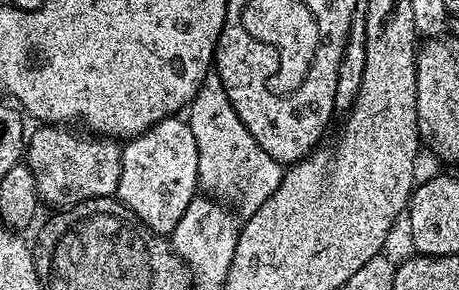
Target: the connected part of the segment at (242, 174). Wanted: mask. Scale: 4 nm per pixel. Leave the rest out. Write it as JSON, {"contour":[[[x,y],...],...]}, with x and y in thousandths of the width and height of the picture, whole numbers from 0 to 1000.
{"contour":[[[473,248],[444,272],[429,331],[414,352],[410,417],[418,469],[427,469],[431,634],[451,672],[475,690],[503,683],[514,707],[527,710],[529,741],[542,745],[610,648],[617,562],[593,552],[593,538],[549,483],[549,455],[540,455],[523,400],[514,400]]]}

